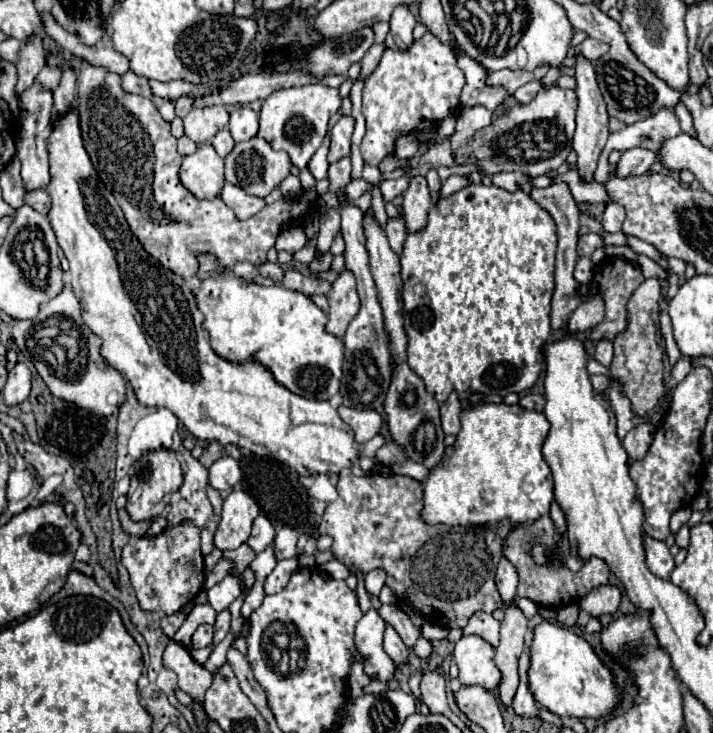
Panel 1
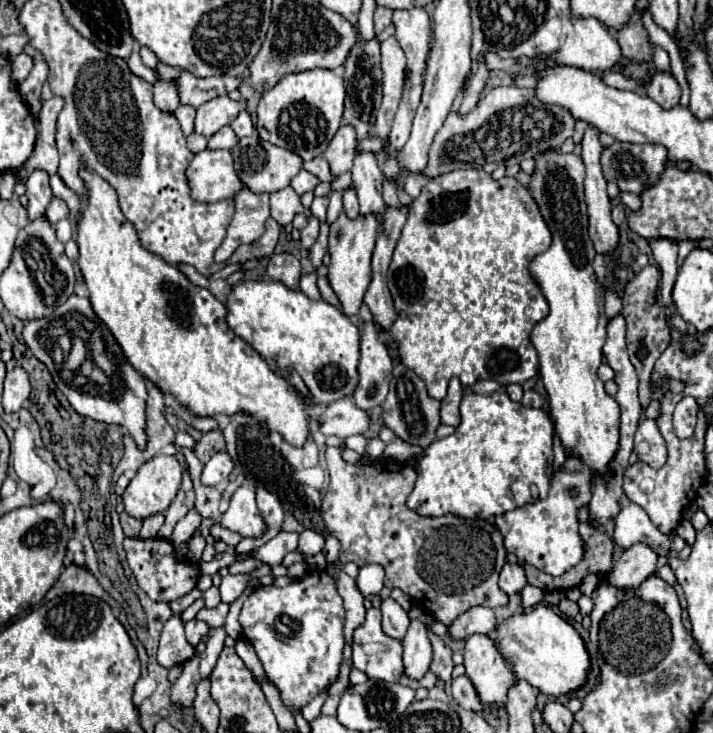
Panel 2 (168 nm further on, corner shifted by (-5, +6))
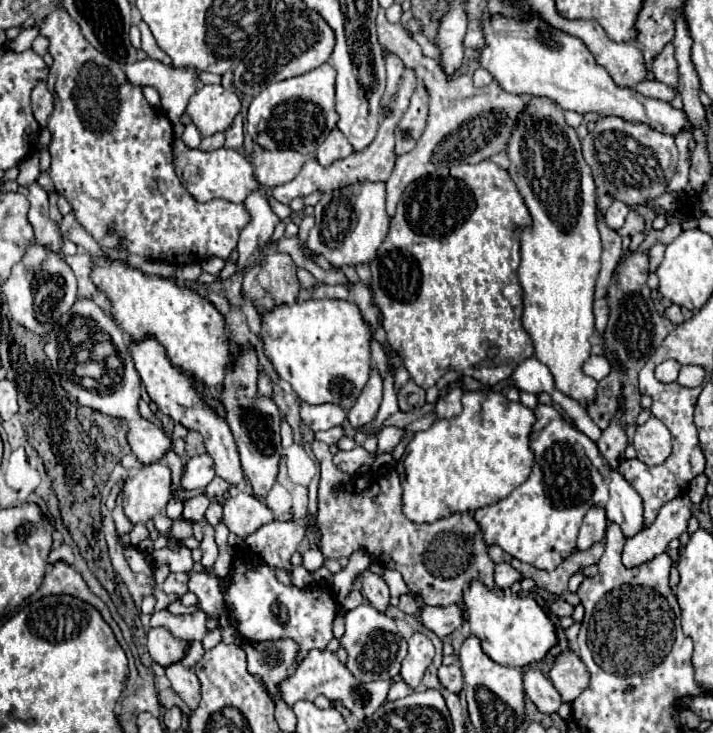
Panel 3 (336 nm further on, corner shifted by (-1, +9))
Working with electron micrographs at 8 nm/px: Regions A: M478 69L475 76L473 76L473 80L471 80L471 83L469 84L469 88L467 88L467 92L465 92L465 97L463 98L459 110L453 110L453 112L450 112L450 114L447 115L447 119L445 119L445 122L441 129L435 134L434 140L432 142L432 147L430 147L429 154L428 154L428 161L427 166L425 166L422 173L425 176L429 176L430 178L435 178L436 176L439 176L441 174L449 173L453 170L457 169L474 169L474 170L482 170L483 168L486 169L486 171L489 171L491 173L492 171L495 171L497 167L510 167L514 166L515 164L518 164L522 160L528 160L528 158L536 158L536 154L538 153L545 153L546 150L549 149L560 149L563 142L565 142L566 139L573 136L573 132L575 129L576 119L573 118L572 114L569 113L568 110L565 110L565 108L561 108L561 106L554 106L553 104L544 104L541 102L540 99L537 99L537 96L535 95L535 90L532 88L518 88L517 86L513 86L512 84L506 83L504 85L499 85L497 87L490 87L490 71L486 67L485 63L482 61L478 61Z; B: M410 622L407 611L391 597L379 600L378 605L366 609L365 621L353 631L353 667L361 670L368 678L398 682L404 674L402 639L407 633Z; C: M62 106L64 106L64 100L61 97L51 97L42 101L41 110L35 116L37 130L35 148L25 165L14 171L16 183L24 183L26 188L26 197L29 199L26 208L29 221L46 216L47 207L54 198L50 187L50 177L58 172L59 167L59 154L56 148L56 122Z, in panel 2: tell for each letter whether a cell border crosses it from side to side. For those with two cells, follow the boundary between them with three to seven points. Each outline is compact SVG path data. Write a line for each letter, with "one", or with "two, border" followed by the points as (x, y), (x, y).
A: two, border (489, 87), (479, 96), (475, 105), (466, 113), (461, 113), (457, 110)
B: two, border (378, 604), (381, 612), (381, 628), (389, 636), (401, 641)
C: two, border (49, 177), (41, 169), (36, 169), (25, 180), (25, 183)

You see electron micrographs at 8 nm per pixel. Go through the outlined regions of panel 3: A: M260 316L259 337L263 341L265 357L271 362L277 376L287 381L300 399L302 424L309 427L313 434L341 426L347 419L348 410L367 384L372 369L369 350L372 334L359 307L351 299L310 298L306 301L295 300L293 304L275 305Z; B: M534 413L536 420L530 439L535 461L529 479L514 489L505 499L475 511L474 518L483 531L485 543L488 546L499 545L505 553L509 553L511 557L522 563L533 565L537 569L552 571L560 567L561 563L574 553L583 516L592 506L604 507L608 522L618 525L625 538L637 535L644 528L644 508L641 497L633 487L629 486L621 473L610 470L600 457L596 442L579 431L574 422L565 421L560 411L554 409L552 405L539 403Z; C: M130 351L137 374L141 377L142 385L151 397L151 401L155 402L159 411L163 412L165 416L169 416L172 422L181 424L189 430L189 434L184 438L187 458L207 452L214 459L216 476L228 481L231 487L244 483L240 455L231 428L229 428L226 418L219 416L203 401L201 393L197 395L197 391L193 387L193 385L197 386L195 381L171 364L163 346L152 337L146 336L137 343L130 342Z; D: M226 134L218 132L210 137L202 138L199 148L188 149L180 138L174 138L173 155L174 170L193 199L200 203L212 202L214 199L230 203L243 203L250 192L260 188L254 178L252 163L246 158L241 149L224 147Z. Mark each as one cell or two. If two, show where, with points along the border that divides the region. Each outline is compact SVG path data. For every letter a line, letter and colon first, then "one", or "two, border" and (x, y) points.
A: two, border (300, 402), (309, 402), (311, 404), (339, 402), (347, 410)
B: one
C: two, border (189, 430), (195, 430), (201, 436), (206, 451)
D: two, border (223, 147), (208, 151), (197, 148)

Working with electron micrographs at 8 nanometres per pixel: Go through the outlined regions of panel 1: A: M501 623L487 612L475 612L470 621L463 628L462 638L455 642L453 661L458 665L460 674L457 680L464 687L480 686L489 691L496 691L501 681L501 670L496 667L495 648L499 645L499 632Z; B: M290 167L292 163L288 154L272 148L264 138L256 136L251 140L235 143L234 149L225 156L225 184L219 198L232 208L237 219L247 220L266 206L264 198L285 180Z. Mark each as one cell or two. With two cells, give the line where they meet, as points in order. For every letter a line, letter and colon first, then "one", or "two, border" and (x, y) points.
A: two, border (464, 635), (479, 635), (494, 648)
B: two, border (225, 181), (227, 180), (241, 187), (252, 195), (263, 198)

